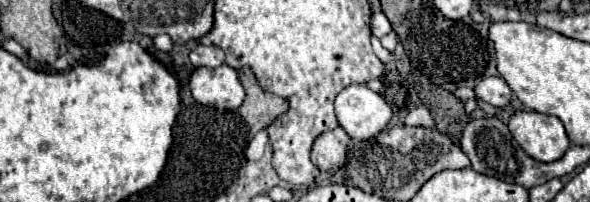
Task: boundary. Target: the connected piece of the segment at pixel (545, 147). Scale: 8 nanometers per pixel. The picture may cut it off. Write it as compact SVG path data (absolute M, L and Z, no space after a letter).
M518 111L510 117L508 129L516 143L536 161L558 161L570 147L564 125L552 115Z

